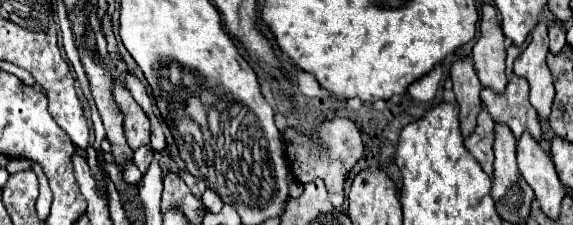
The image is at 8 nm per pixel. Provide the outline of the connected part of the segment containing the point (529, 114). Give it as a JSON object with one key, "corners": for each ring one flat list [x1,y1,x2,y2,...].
{"corners":[[529,34,526,41,519,47,510,45,510,41,506,41,508,85,506,85,504,93,494,93,488,87,484,87,480,93,490,115,494,117,494,121,506,123,512,129,516,139,520,139,520,135,524,131,530,131,536,139,540,139,540,119,538,119,536,109,528,101,528,81,514,75,514,71,512,71,512,61,524,51,531,39,531,34]]}

